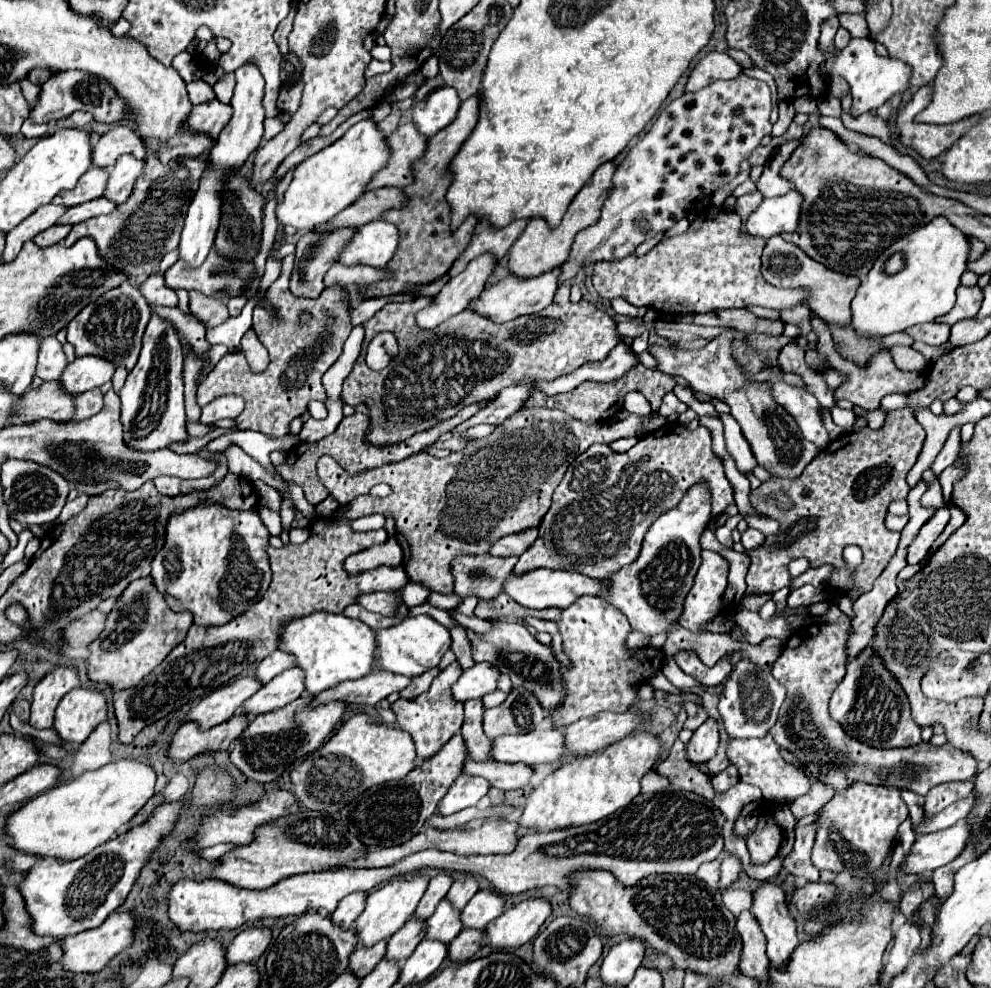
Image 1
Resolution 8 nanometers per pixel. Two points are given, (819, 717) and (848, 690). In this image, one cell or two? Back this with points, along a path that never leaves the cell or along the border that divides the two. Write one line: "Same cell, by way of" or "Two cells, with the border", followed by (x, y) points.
Two cells, with the border (846, 671), (843, 681), (833, 692), (830, 704), (828, 705), (831, 718), (839, 722), (840, 725)

